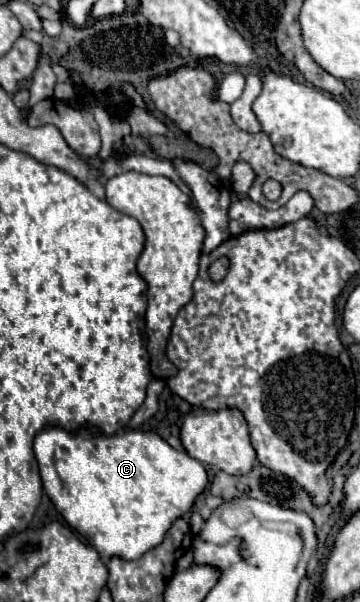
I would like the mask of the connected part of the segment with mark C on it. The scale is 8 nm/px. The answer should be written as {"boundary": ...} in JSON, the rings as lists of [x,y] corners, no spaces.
{"boundary":[[[46,427],[44,431],[40,431],[34,439],[34,455],[36,455],[36,461],[38,461],[38,469],[40,469],[40,477],[42,477],[42,485],[48,493],[48,497],[52,499],[52,503],[56,505],[58,513],[66,519],[66,523],[76,529],[82,537],[88,539],[88,543],[100,553],[102,559],[110,559],[110,557],[120,557],[124,561],[134,561],[134,559],[140,559],[144,553],[148,553],[152,547],[160,545],[164,541],[164,535],[168,533],[168,529],[172,527],[172,523],[184,515],[190,513],[196,497],[206,489],[208,485],[208,473],[206,469],[202,467],[200,461],[192,459],[186,451],[176,451],[174,447],[170,447],[164,439],[160,439],[156,433],[146,433],[146,431],[126,431],[122,435],[100,435],[96,431],[78,431],[78,433],[68,433],[60,427]]]}

